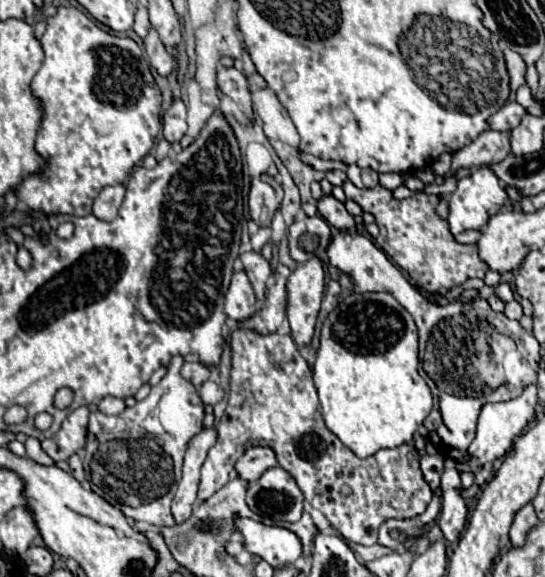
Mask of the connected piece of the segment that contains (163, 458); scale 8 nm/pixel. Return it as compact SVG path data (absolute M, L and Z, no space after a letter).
M174 356L170 360L166 376L160 380L158 386L152 388L152 394L146 400L138 402L132 408L126 408L118 416L92 412L90 424L88 424L84 470L92 490L104 496L110 504L114 506L118 504L124 516L134 518L136 522L152 524L152 526L174 526L174 516L170 516L170 504L174 500L174 492L180 480L180 468L182 468L188 436L178 436L178 438L170 434L152 436L140 426L142 420L156 408L160 396L168 388L174 388L178 390L178 396L184 396L184 392L188 392L190 414L192 414L192 434L196 434L202 428L202 416L204 416L204 412L200 412L202 402L196 398L194 386L180 376L182 362L184 362L182 356Z

